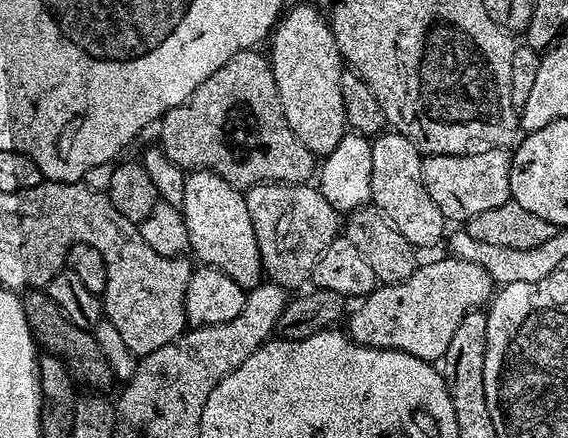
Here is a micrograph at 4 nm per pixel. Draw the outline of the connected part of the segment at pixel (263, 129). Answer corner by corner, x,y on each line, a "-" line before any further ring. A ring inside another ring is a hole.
256,48
240,49
235,55
231,55
231,59
227,59
227,63
223,63
223,67
219,67
211,75
207,75
207,79
203,79
203,83
199,83
199,87
195,87
195,91
191,91
191,95
185,101
184,105
177,105
173,109
167,110
164,117
161,118
159,124
161,126
161,135
159,144
161,150
167,155
167,159
171,159
171,163
180,165
186,171
194,169
206,169
215,175
219,175
223,179
227,179
227,183
231,183
235,188
242,191
250,189
253,185
263,185
266,183
280,183
283,185
300,185
310,180
309,176
315,173
315,158
311,151
307,151
307,147
303,147
303,143
299,143
299,139
295,135
295,131
291,131
291,127
287,123
287,119
283,115
283,107
279,103
279,91
275,87
275,75
273,74
273,66
269,64
269,58
264,52
258,51

